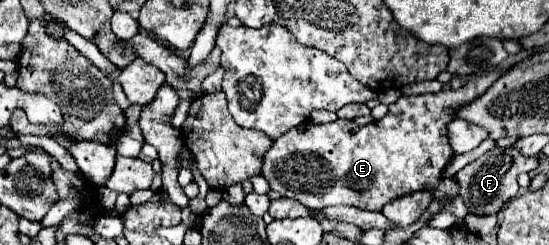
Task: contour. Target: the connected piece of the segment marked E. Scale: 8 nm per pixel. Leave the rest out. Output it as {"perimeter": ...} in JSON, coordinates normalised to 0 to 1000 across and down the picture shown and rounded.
{"perimeter":[[[898,286],[891,302],[876,302],[876,310],[865,310],[858,318],[843,359],[836,367],[803,367],[796,384],[763,384],[763,392],[730,392],[719,424],[712,424],[709,457],[701,482],[679,498],[679,506],[668,506],[668,514],[650,514],[647,498],[636,498],[636,490],[610,490],[610,498],[599,498],[599,506],[566,506],[566,498],[552,498],[537,522],[530,522],[526,539],[519,539],[512,563],[505,563],[497,588],[494,588],[494,612],[483,620],[479,637],[479,686],[475,686],[475,710],[479,727],[490,743],[490,767],[508,784],[512,800],[519,808],[534,808],[541,824],[548,824],[552,841],[559,849],[570,849],[570,857],[581,857],[581,849],[596,849],[596,841],[621,841],[621,833],[632,833],[632,841],[647,841],[647,849],[661,849],[661,857],[694,857],[705,824],[727,808],[727,800],[738,800],[738,792],[749,792],[749,784],[760,784],[760,776],[789,776],[800,743],[803,743],[803,702],[807,686],[818,669],[818,653],[825,645],[825,612],[818,596],[818,571],[814,571],[814,498],[821,498],[829,482],[829,441],[840,441],[847,424],[854,424],[858,408],[872,400],[916,294],[923,286]]]}

